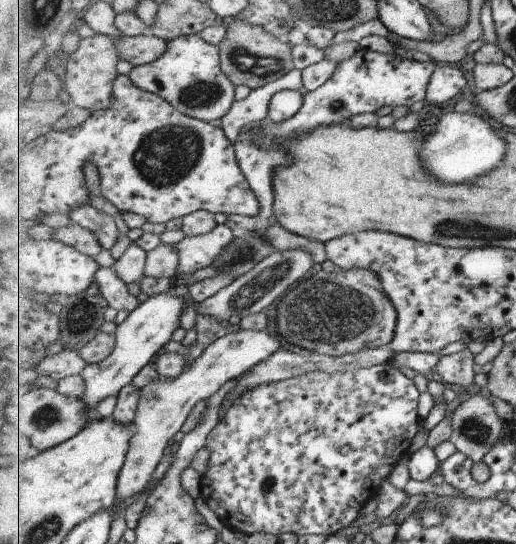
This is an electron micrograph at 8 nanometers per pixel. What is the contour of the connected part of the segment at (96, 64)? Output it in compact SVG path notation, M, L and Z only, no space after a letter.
M96 34L94 37L82 39L78 49L68 59L66 73L63 75L65 87L71 97L70 102L87 110L107 110L115 100L114 87L116 78L120 74L117 70L120 60L112 37Z

